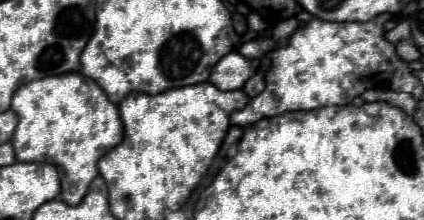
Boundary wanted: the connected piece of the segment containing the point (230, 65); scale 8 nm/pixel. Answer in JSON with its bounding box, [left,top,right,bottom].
[209,51,251,91]

